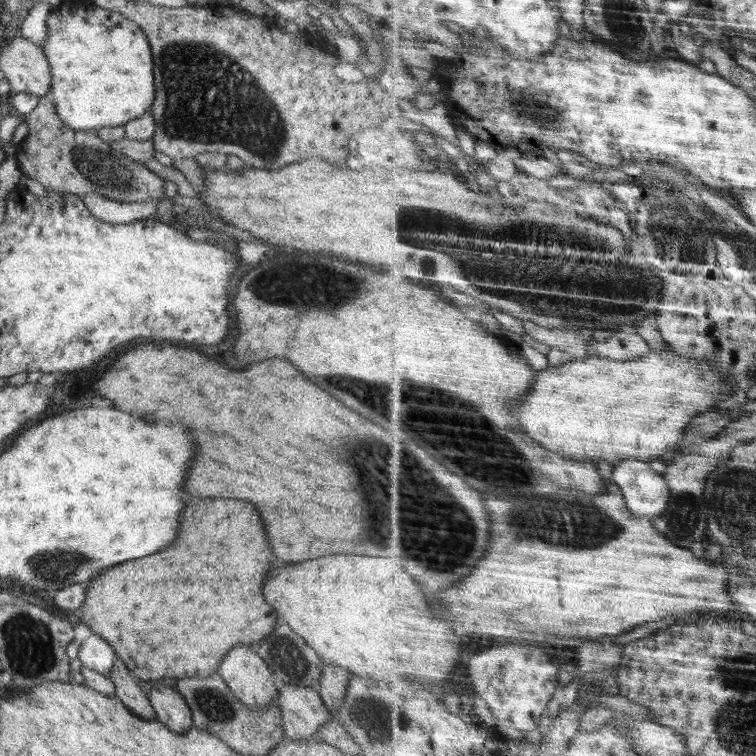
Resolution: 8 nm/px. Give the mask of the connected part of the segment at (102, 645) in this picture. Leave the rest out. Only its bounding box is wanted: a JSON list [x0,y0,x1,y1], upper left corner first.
[77,636,116,676]

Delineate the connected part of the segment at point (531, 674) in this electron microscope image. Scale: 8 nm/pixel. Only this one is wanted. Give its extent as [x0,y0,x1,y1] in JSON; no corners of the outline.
[468,644,560,733]

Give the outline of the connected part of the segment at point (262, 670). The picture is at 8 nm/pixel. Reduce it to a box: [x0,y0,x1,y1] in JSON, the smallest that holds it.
[218,646,279,709]

